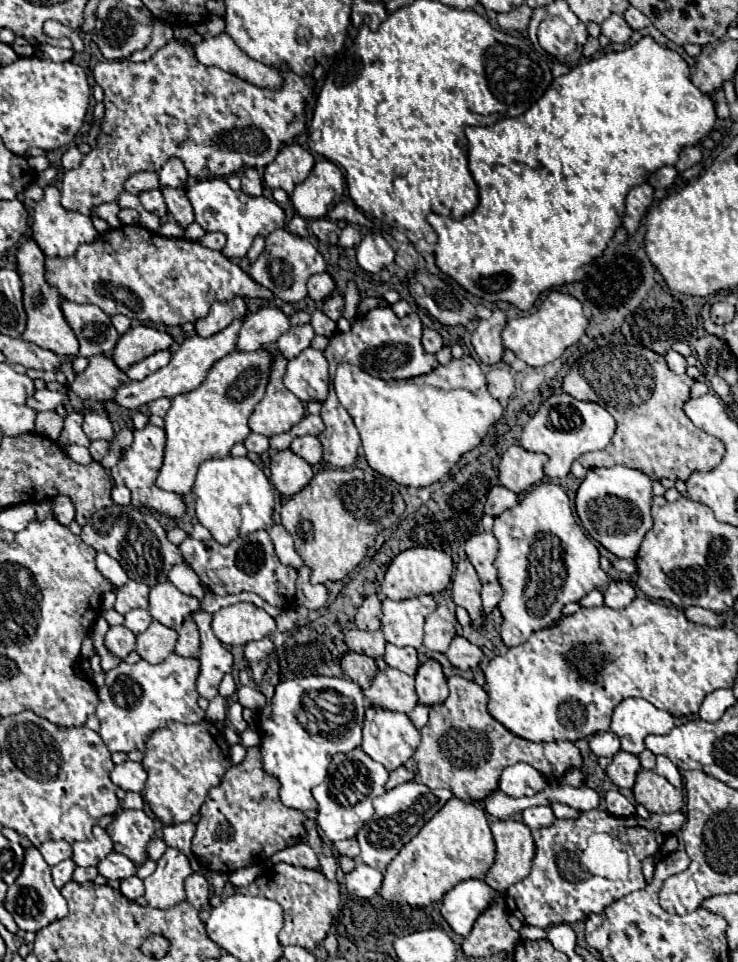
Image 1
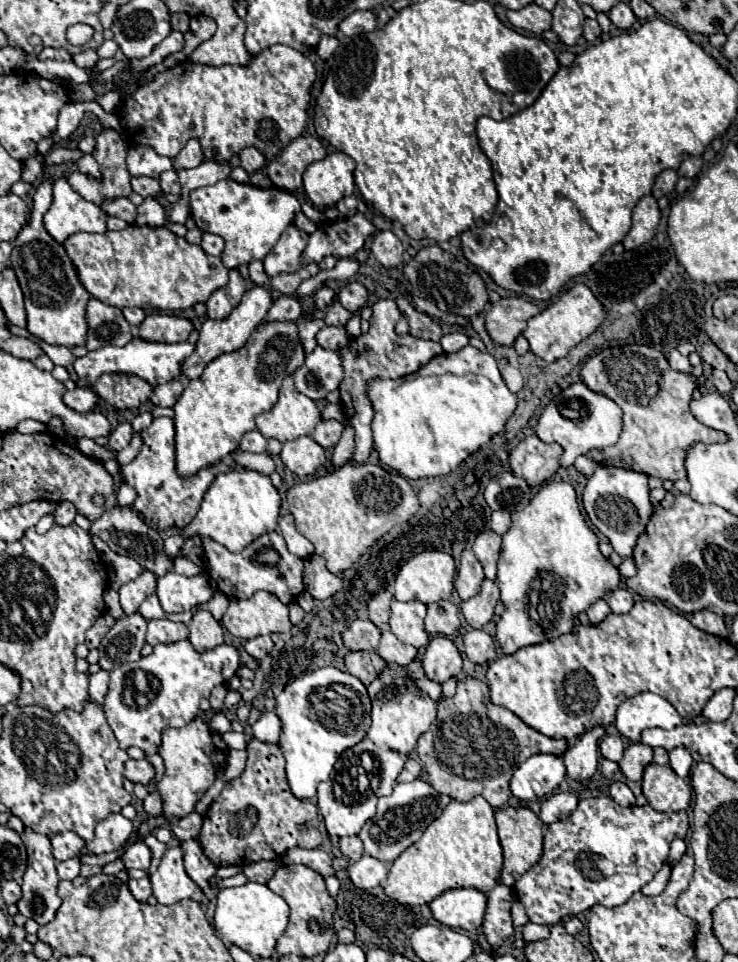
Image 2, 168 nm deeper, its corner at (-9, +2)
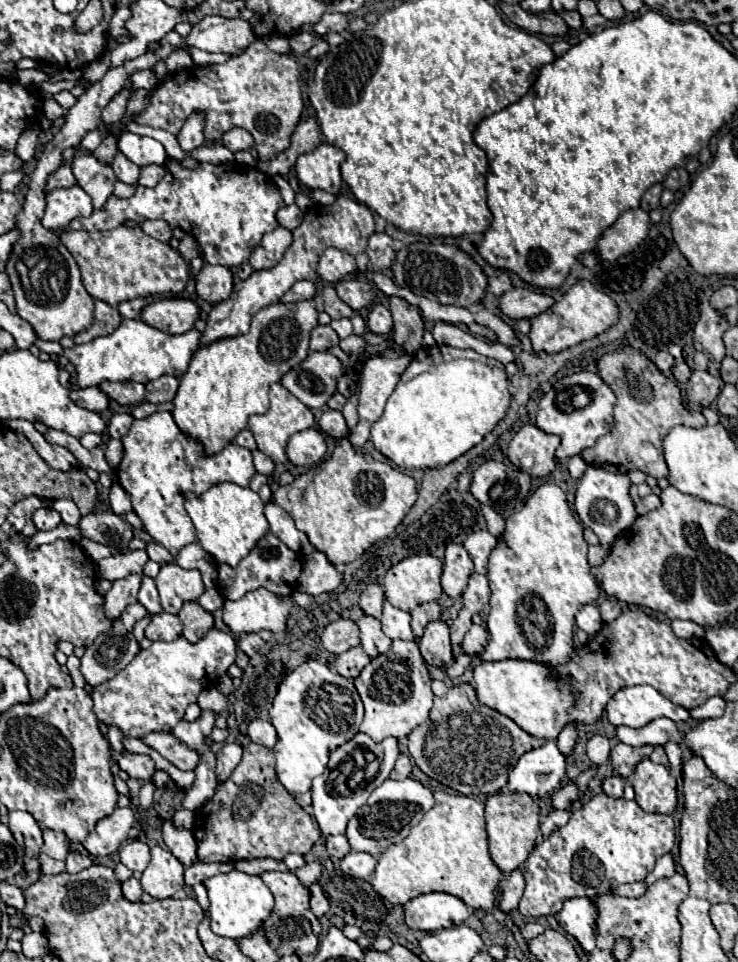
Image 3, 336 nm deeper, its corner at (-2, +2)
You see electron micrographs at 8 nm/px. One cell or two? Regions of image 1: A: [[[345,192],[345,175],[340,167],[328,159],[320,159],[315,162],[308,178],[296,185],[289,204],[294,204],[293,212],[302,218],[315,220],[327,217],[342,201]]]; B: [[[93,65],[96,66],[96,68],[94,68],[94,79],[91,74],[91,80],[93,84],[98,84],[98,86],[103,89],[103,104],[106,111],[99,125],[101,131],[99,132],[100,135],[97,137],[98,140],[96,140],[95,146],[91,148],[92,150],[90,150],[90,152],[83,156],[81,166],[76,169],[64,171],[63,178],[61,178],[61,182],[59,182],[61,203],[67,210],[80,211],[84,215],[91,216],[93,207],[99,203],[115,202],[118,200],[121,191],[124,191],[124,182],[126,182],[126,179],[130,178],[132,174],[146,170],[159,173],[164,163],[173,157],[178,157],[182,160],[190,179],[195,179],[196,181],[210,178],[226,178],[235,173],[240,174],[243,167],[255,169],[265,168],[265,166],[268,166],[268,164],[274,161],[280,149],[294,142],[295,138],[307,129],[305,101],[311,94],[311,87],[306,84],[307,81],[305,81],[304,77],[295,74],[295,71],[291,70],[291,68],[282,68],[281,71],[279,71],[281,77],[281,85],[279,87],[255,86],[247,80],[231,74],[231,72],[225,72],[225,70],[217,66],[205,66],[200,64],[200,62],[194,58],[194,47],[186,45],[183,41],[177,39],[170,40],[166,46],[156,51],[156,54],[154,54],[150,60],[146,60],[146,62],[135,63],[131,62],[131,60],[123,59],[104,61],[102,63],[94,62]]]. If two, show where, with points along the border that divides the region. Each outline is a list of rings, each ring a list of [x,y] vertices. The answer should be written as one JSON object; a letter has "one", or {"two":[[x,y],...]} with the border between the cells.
{"A":"one","B":"one"}

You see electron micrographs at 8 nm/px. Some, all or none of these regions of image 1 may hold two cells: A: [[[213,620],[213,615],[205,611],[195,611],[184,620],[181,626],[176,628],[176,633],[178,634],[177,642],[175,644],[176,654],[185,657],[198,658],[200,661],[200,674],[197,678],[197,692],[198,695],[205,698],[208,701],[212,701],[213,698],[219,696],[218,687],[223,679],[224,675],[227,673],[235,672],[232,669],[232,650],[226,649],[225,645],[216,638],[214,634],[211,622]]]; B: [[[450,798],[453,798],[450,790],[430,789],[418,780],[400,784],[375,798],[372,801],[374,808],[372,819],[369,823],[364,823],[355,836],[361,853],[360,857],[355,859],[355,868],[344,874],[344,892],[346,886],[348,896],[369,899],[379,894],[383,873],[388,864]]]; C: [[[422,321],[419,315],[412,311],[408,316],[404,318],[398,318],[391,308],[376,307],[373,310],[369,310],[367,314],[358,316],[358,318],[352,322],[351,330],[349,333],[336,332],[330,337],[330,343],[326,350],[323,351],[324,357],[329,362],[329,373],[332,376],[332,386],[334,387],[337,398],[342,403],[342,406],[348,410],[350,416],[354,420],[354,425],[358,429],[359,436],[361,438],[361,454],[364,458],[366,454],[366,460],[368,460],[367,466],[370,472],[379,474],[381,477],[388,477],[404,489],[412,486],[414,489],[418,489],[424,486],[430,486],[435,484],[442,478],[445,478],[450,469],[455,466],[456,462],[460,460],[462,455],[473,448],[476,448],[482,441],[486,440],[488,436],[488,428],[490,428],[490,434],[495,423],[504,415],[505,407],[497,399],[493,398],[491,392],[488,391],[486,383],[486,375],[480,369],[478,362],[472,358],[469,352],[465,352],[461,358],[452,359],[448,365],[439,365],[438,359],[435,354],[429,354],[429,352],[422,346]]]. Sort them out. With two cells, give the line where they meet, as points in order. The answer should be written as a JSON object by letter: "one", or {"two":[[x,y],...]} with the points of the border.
{"A":{"two":[[191,616],[198,630],[200,640],[198,657]]},"B":{"two":[[360,857],[364,862],[382,873]]},"C":{"two":[[438,364],[421,376],[386,380],[352,363],[343,362],[332,376]]}}

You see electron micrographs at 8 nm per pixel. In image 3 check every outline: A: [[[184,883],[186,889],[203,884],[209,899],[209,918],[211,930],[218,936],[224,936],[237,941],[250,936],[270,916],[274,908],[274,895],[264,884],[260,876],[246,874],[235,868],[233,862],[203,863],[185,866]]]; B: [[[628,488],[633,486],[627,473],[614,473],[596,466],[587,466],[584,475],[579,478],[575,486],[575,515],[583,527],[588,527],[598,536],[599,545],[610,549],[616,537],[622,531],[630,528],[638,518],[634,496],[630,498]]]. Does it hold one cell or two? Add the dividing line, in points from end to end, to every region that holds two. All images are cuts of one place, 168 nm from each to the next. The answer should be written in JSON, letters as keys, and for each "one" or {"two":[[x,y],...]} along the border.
{"A":{"two":[[234,868],[211,875],[202,883]]},"B":"one"}

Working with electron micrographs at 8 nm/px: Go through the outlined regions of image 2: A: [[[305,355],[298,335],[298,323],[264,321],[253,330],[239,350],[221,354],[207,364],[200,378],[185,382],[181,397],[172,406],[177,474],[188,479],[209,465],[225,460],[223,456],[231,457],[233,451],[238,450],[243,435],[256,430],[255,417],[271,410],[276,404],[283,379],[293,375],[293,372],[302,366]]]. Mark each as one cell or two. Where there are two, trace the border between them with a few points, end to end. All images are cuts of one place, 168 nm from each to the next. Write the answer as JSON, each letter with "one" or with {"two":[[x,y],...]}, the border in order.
{"A":"one"}

